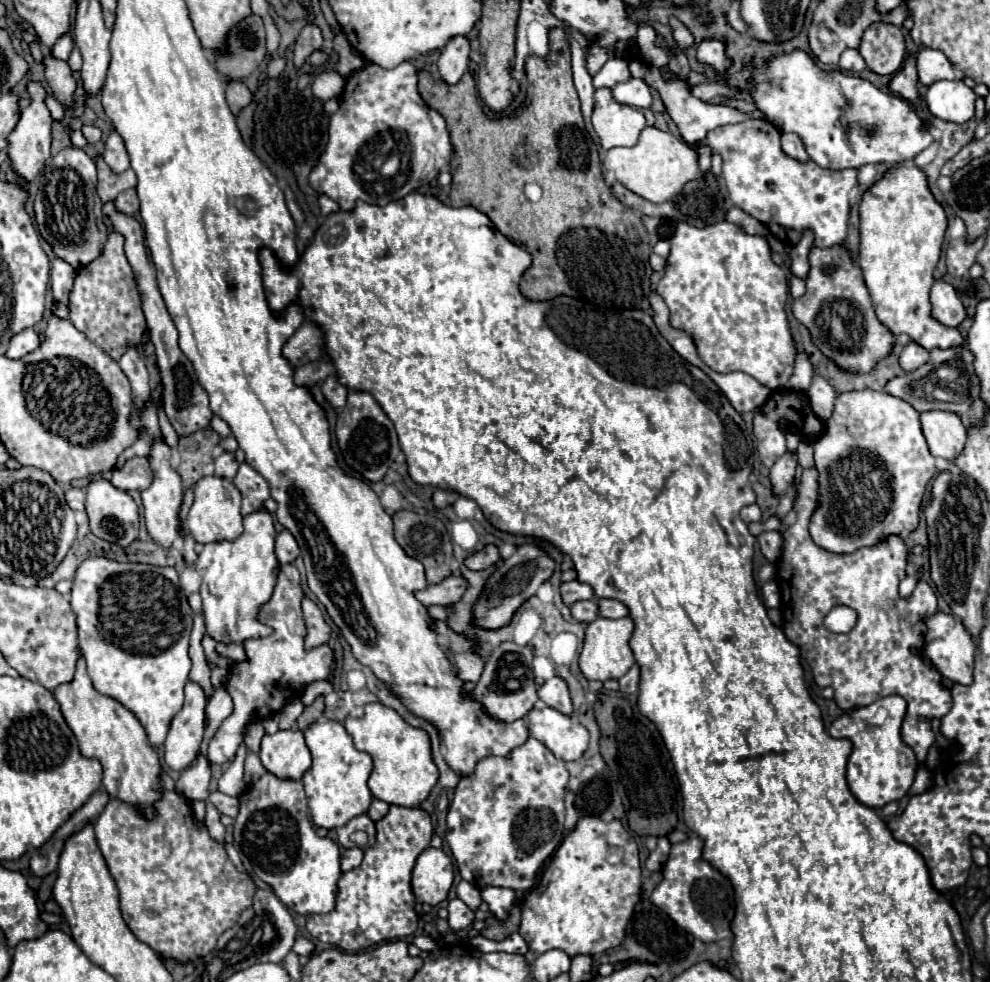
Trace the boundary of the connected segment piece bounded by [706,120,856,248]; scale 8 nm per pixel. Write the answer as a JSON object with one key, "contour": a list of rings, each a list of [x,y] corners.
{"contour":[[[746,120],[742,124],[716,128],[708,132],[706,142],[712,150],[722,154],[722,160],[724,160],[722,170],[724,170],[724,180],[726,180],[730,200],[744,212],[758,218],[762,224],[766,224],[768,230],[778,240],[794,246],[800,240],[800,232],[804,228],[812,228],[816,234],[816,240],[814,240],[816,246],[828,248],[838,242],[844,242],[846,228],[848,228],[848,210],[850,210],[848,194],[850,194],[850,188],[856,184],[856,170],[834,172],[834,170],[824,170],[814,162],[800,164],[798,160],[788,158],[780,148],[778,128],[772,126],[768,120]]]}

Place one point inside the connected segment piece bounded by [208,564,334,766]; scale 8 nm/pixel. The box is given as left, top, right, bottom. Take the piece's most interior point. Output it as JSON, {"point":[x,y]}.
{"point":[277,668]}

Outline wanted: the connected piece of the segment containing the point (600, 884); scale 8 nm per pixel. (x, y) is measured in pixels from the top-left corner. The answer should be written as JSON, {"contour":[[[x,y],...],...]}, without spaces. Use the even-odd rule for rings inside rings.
{"contour":[[[582,816],[548,858],[538,884],[522,902],[520,934],[530,950],[542,954],[560,948],[570,956],[598,954],[622,944],[626,924],[640,900],[642,868],[638,844],[620,820],[602,822],[598,816]],[[610,848],[620,848],[622,858],[608,862]]]}

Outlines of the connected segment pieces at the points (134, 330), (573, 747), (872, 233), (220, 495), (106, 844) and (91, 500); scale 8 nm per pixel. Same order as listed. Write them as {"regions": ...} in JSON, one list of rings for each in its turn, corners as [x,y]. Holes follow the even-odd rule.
{"regions":[[[[110,232],[102,254],[76,272],[74,288],[70,292],[72,324],[98,344],[112,360],[120,360],[128,350],[128,344],[142,346],[142,334],[146,332],[146,318],[142,312],[140,292],[136,286],[136,274],[124,252],[124,236]]],[[[554,708],[530,710],[528,726],[530,736],[544,742],[546,748],[560,760],[578,760],[588,748],[588,730]]],[[[894,166],[884,172],[884,176],[870,186],[860,202],[860,252],[858,252],[858,266],[864,272],[864,280],[868,292],[872,296],[872,304],[876,316],[888,330],[896,336],[908,334],[926,350],[932,348],[958,348],[964,346],[964,338],[956,328],[944,328],[936,324],[930,316],[930,288],[934,284],[934,268],[940,258],[942,242],[946,232],[946,214],[940,202],[934,198],[932,190],[928,188],[928,176],[918,166]]],[[[204,476],[194,484],[194,504],[188,512],[186,526],[192,532],[194,540],[208,544],[216,540],[234,540],[242,532],[242,514],[240,514],[240,490],[228,478]]],[[[164,790],[160,800],[154,802],[154,818],[148,820],[132,804],[112,800],[94,824],[96,842],[108,864],[108,870],[120,892],[120,910],[124,922],[132,934],[146,942],[158,956],[166,960],[178,960],[180,964],[194,962],[208,954],[222,932],[236,924],[240,912],[252,904],[256,884],[248,872],[240,872],[228,858],[222,844],[218,844],[192,812],[188,798],[176,790]],[[144,908],[150,908],[154,916],[146,916]]],[[[98,480],[92,482],[86,488],[86,512],[90,518],[90,530],[94,536],[118,544],[122,548],[130,546],[136,538],[138,538],[138,506],[132,500],[130,494],[120,492],[118,488],[114,488],[108,480]]]]}

